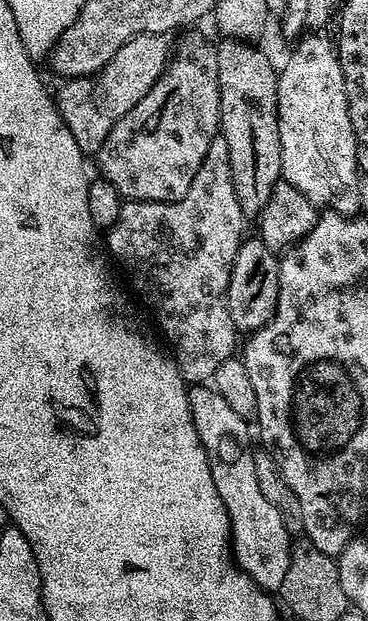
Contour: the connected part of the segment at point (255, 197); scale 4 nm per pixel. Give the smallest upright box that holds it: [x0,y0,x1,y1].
[215,38,283,217]

